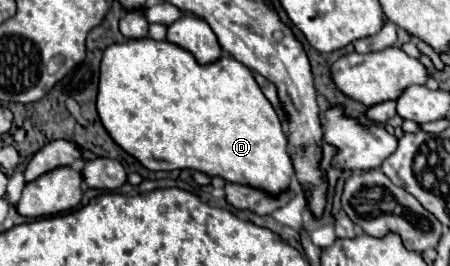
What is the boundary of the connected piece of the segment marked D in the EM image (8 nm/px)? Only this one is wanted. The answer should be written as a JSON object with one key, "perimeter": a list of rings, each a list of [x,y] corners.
{"perimeter":[[[152,38],[112,44],[104,50],[100,62],[96,110],[112,140],[148,170],[190,168],[208,176],[220,176],[226,182],[262,188],[268,194],[280,194],[290,186],[294,168],[286,154],[282,122],[258,88],[252,72],[236,58],[222,56],[216,62],[198,64],[188,50],[168,40],[158,42]]]}

